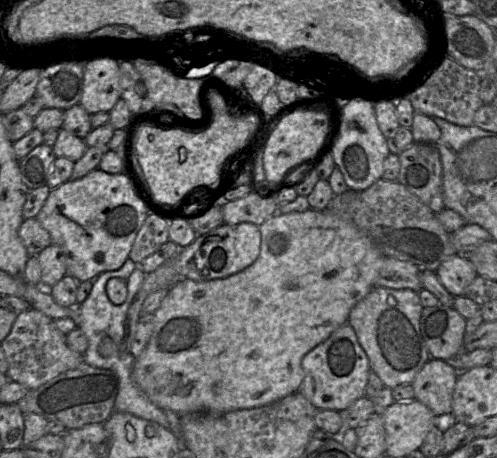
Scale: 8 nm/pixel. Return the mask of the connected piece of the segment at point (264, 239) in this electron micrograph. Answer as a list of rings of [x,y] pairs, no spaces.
[[[308,209],[288,214],[276,213],[259,226],[261,233],[260,254],[246,269],[226,278],[208,281],[181,279],[172,288],[154,312],[155,322],[150,340],[142,353],[135,358],[132,377],[138,387],[157,407],[171,410],[179,415],[192,413],[222,414],[240,409],[264,406],[300,391],[305,372],[303,357],[330,335],[348,322],[351,309],[374,287],[375,279],[382,267],[383,256],[369,237],[351,221],[329,211]]]

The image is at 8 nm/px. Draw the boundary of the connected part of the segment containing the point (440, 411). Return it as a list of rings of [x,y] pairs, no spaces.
[[[430,358],[411,383],[415,393],[415,400],[427,406],[438,420],[445,422],[445,417],[452,412],[452,396],[458,375],[459,371],[452,361]]]

